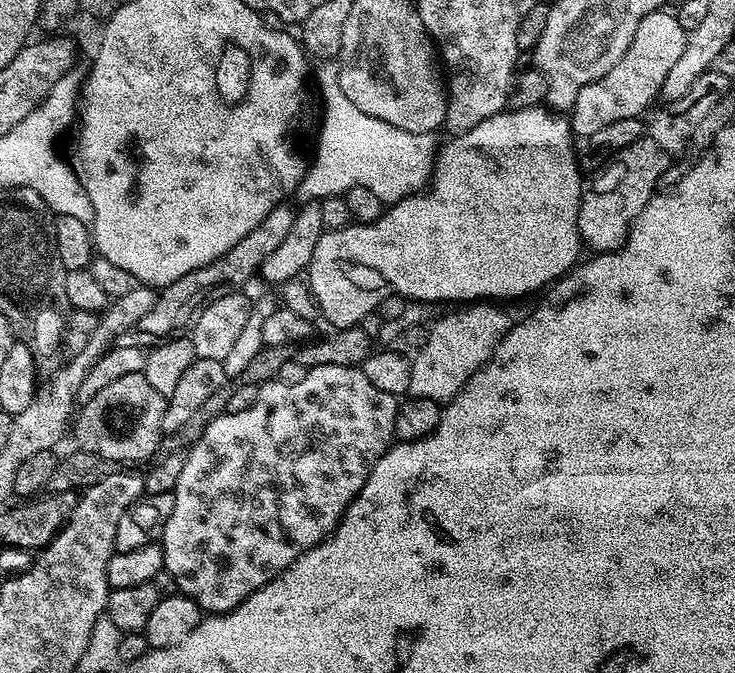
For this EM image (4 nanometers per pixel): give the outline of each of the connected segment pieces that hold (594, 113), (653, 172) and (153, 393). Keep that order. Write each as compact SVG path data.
M671 11L646 14L646 18L638 22L634 42L630 42L626 54L622 54L622 58L618 58L618 62L602 74L602 78L578 90L578 98L570 110L573 133L580 138L591 138L598 130L610 126L610 122L618 122L618 118L634 118L644 114L644 111L647 113L653 107L652 99L655 101L660 95L666 74L670 74L674 62L678 62L682 54L685 35Z
M645 138L634 142L630 146L626 146L620 152L613 152L599 168L596 169L592 180L587 181L586 187L580 194L580 205L578 206L578 230L580 231L580 239L585 245L588 244L593 249L593 253L614 252L619 249L624 240L628 236L630 226L634 222L634 218L638 218L638 214L642 214L642 210L646 206L646 202L650 202L653 196L657 195L658 187L664 175L665 168L670 163L669 153L662 151L650 138Z
M126 374L126 378L110 382L110 386L104 386L102 390L93 393L88 400L74 420L74 432L76 428L76 436L80 439L79 447L83 451L117 462L151 461L157 455L156 447L164 436L162 414L166 397L158 394L154 386L150 386L143 374Z

